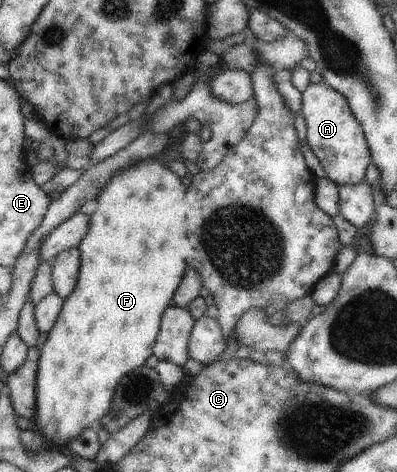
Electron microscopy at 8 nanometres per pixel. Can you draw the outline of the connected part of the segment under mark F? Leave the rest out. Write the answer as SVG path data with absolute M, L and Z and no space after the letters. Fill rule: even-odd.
M150 162L150 164L140 164L128 172L116 174L106 190L100 194L98 198L98 208L92 214L90 220L90 230L82 239L78 248L81 254L81 267L79 270L78 280L74 290L70 296L64 301L60 309L58 318L47 334L46 342L41 346L41 355L39 358L38 372L36 375L36 414L33 420L35 428L24 429L20 431L19 439L22 446L27 447L32 455L40 455L43 451L51 453L62 453L64 448L70 448L71 443L77 439L88 427L97 427L102 416L106 416L110 404L112 404L112 396L114 390L118 386L118 382L132 370L136 370L138 366L142 366L150 356L152 356L152 348L154 348L154 340L158 336L160 330L160 322L166 306L172 302L172 294L174 290L180 286L180 280L184 276L186 270L186 260L184 256L190 252L190 226L186 226L186 202L184 202L184 194L186 188L182 186L182 180L178 178L178 174L164 170L158 162Z

